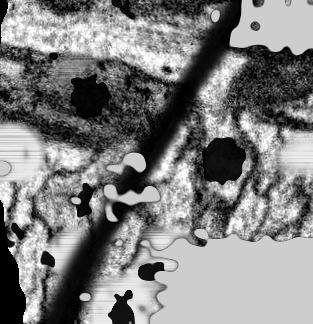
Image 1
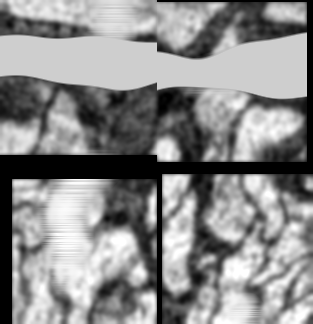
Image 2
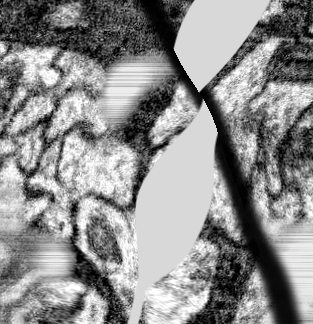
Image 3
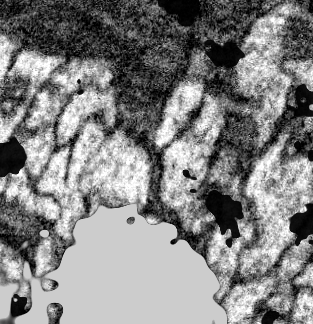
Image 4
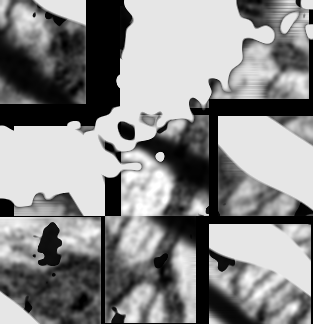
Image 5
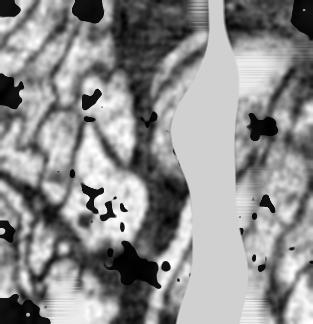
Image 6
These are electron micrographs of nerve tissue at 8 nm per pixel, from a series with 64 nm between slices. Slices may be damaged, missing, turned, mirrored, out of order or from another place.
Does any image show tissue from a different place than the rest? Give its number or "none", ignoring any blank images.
none

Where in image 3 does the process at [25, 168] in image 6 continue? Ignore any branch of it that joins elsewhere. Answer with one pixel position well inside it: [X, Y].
[12, 210]

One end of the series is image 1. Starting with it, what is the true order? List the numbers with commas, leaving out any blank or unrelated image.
1, 2, 5, 3, 4, 6

